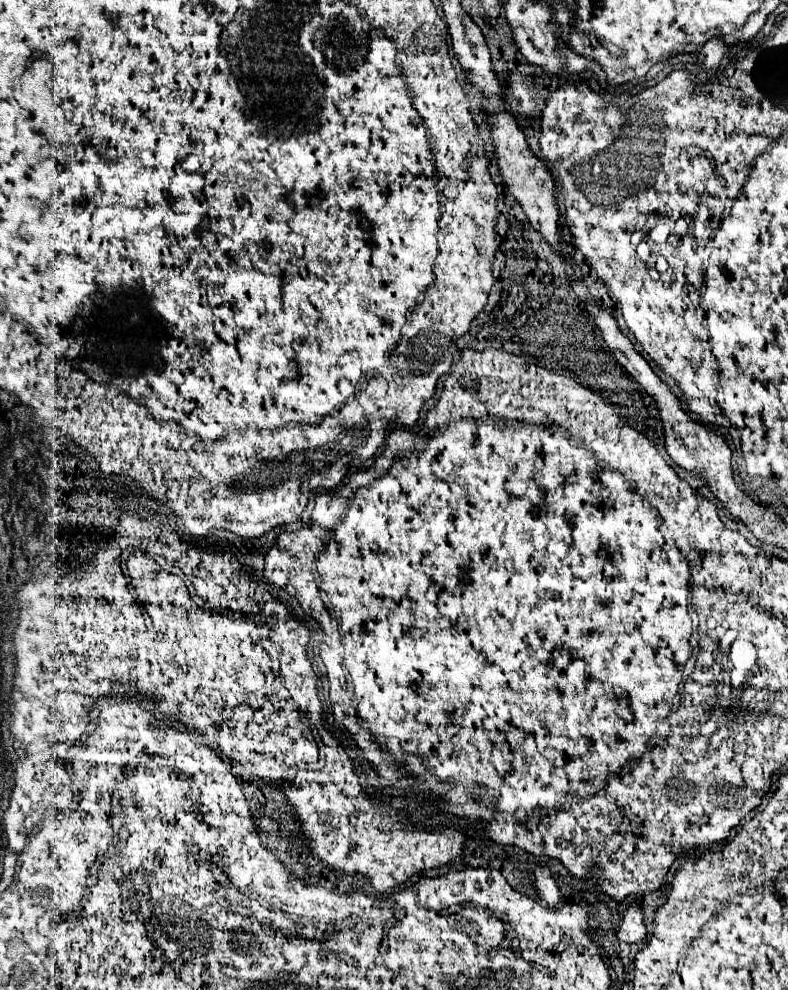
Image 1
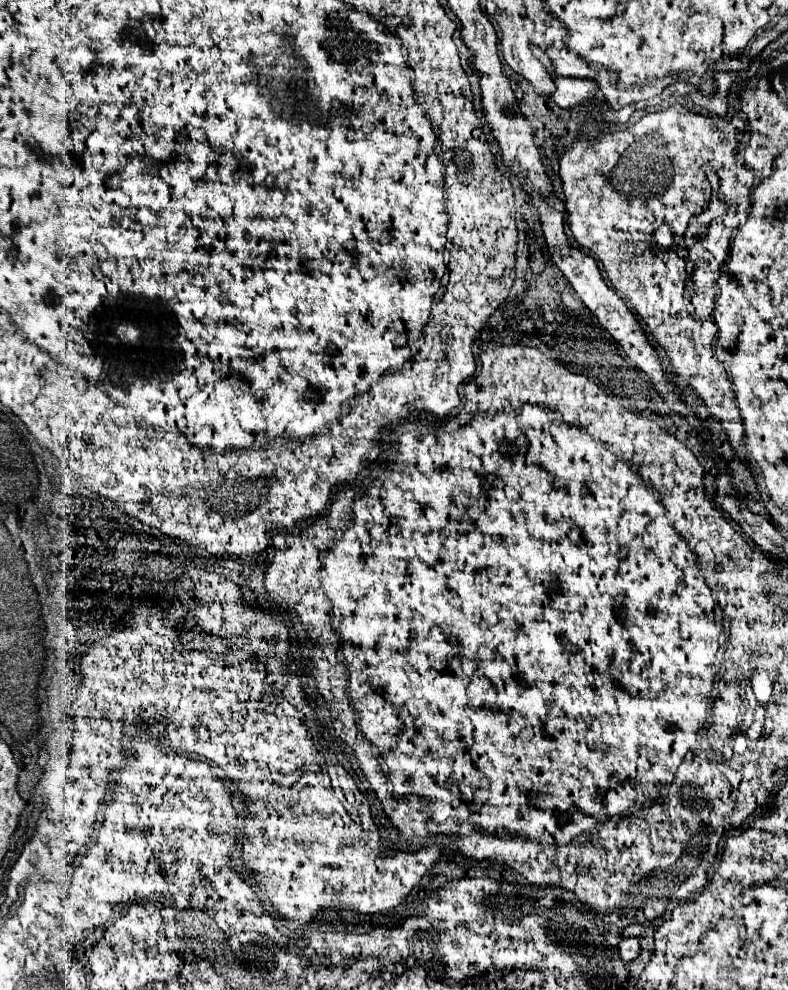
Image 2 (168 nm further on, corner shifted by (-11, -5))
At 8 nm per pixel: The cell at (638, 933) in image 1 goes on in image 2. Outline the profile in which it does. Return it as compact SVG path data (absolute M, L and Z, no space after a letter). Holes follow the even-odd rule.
M623 938L617 948L619 948L619 958L621 958L623 962L635 960L635 958L639 956L639 952L641 952L641 948L639 948L639 938Z

